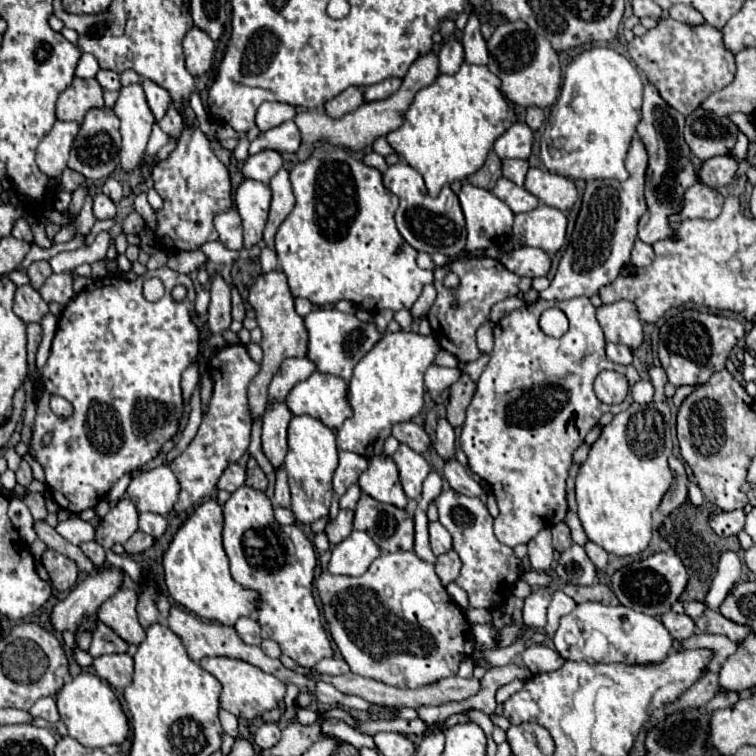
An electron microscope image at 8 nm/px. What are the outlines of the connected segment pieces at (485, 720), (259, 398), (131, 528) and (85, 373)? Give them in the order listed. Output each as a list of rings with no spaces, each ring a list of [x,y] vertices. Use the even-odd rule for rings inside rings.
[[[468,710],[470,712],[470,716],[474,718],[474,722],[486,732],[486,734],[490,734],[492,732],[492,728],[494,728],[494,724],[492,724],[492,720],[484,714],[484,712],[480,712],[480,710]]]
[[[272,270],[268,274],[260,274],[256,278],[256,282],[250,288],[250,296],[248,302],[252,304],[252,308],[256,310],[256,320],[258,326],[262,330],[262,350],[264,350],[264,360],[262,360],[262,370],[260,374],[250,382],[248,388],[248,402],[250,402],[250,412],[252,418],[258,418],[264,414],[266,406],[268,406],[268,386],[272,376],[278,372],[278,366],[290,358],[290,356],[298,356],[304,358],[306,350],[308,350],[308,334],[306,334],[306,326],[304,326],[304,318],[298,316],[298,312],[294,310],[294,298],[290,294],[290,288],[286,284],[286,274],[282,274],[280,270]]]
[[[124,498],[116,506],[112,506],[110,512],[100,520],[100,526],[96,528],[96,542],[110,550],[116,542],[124,544],[136,530],[138,510],[128,498]]]
[[[164,266],[156,272],[138,276],[134,282],[118,276],[106,276],[98,284],[92,282],[86,286],[64,308],[44,366],[44,394],[38,400],[32,434],[32,456],[42,464],[50,494],[60,508],[74,514],[94,508],[126,472],[154,460],[162,446],[178,434],[180,420],[184,416],[180,386],[182,372],[192,364],[200,350],[198,326],[192,322],[194,298],[196,290],[192,280]],[[152,276],[158,276],[166,286],[166,294],[158,302],[148,302],[142,296],[142,284]],[[176,284],[184,284],[188,288],[188,296],[180,304],[172,302],[170,296]],[[52,394],[66,398],[74,406],[74,414],[70,418],[60,418],[50,410],[48,402]],[[46,432],[52,432],[52,442],[48,446],[42,444],[42,436]]]

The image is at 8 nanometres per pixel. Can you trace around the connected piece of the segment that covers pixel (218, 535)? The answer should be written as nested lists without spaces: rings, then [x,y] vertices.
[[[204,500],[174,534],[168,550],[164,552],[162,566],[168,592],[178,604],[200,618],[234,626],[238,618],[252,612],[256,592],[242,588],[230,576],[230,562],[222,548],[222,522],[222,506],[216,500]]]

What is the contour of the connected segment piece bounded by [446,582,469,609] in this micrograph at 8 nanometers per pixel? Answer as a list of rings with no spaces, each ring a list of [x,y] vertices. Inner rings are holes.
[[[455,582],[448,584],[446,586],[446,591],[452,596],[452,599],[460,606],[460,608],[465,609],[465,607],[468,607],[469,601],[467,593],[457,586]]]

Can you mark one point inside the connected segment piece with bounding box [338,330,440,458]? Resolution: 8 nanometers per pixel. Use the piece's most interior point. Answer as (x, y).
(388, 384)

